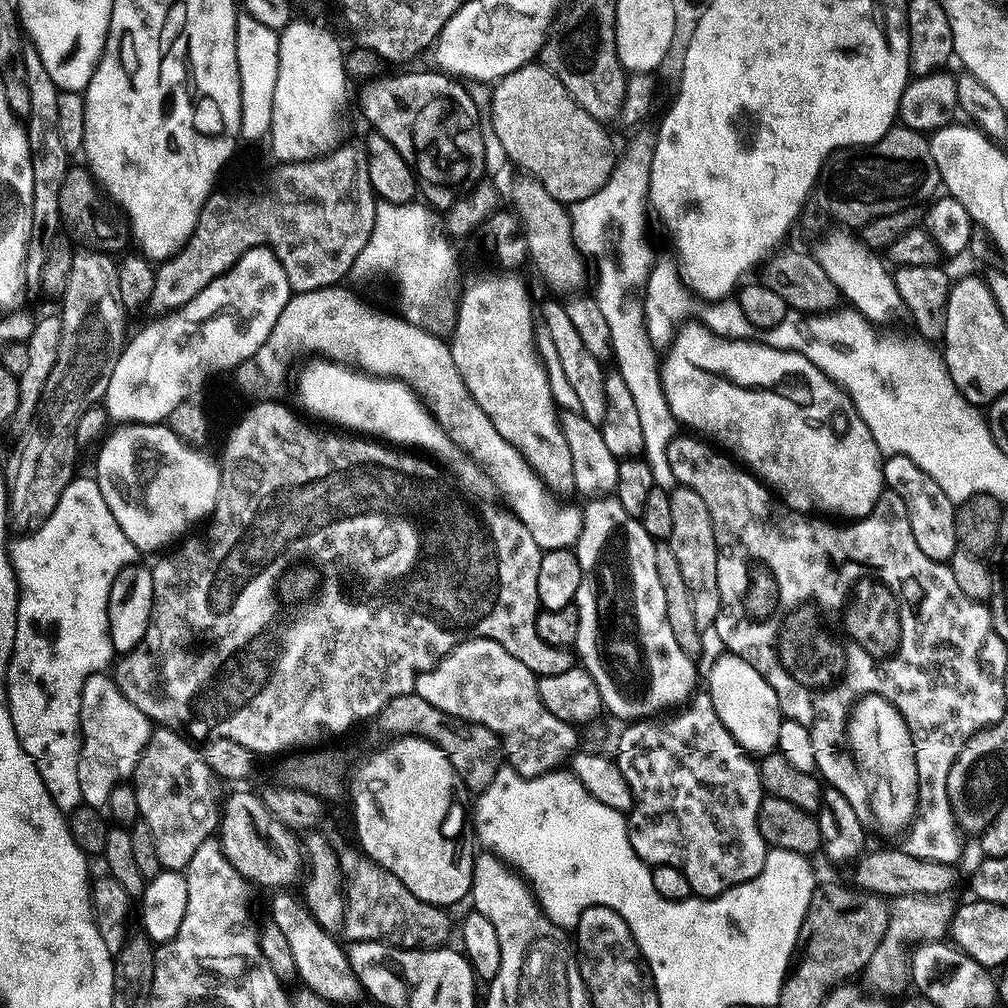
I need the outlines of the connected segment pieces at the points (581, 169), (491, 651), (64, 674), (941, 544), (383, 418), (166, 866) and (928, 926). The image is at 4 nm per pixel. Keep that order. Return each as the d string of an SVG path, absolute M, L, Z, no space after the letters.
M533 62L495 81L492 89L494 90L492 92L492 116L490 116L490 123L494 126L494 134L498 134L498 139L502 141L502 147L505 148L508 159L512 161L519 171L521 168L522 171L529 172L532 175L529 177L535 183L541 184L546 190L546 194L550 194L550 198L554 198L559 204L565 206L582 202L582 198L590 198L590 194L602 190L602 186L612 177L612 171L618 159L617 149L612 149L612 140L608 137L607 130L604 129L607 127L590 114L586 114L586 110L582 110L582 106L578 106L578 102L566 90L566 86L562 86L562 82L554 74L550 74L550 70L546 70L544 65L539 62Z
M476 638L456 644L434 667L419 673L414 680L414 692L426 698L430 706L446 710L446 714L489 728L500 737L507 763L518 774L544 776L577 745L573 725L554 718L554 714L542 706L537 679L522 662L506 654L498 642Z
M91 475L73 478L62 490L58 506L41 524L25 531L11 541L8 557L16 572L20 601L16 607L16 637L14 650L8 659L8 709L18 734L22 750L34 762L50 798L65 814L71 814L82 804L78 787L78 758L80 757L80 703L86 678L104 672L113 663L110 642L108 599L114 578L137 559L136 547L122 534L122 526L110 514L102 490Z
M889 456L883 461L884 483L887 491L898 494L906 502L906 514L910 518L910 530L914 530L914 542L922 549L922 554L931 560L951 561L958 547L956 539L956 505L946 498L942 486L926 474L908 456Z
M329 358L309 360L312 361L301 370L296 380L296 396L314 419L325 420L336 427L333 429L348 434L379 438L389 445L419 450L424 454L433 452L444 460L458 456L458 449L452 439L444 433L442 426L429 412L427 404L410 385L387 376L373 376Z
M168 726L153 727L150 738L138 758L138 766L130 777L130 783L135 788L138 798L140 819L146 822L146 826L150 826L150 834L154 834L158 862L161 869L170 872L187 869L190 858L194 858L198 846L202 846L202 842L213 839L222 811L221 801L219 799L216 801L218 777L210 770L210 766L206 766L203 751L191 739L183 740L176 732L179 731Z
M946 891L938 894L906 894L905 896L891 897L888 906L888 933L882 938L878 950L874 950L874 958L870 958L866 969L866 977L878 988L881 993L900 992L910 984L910 973L908 970L909 955L906 949L909 946L927 944L930 940L943 941L952 923L952 915L956 912L957 901L952 901L953 893Z

